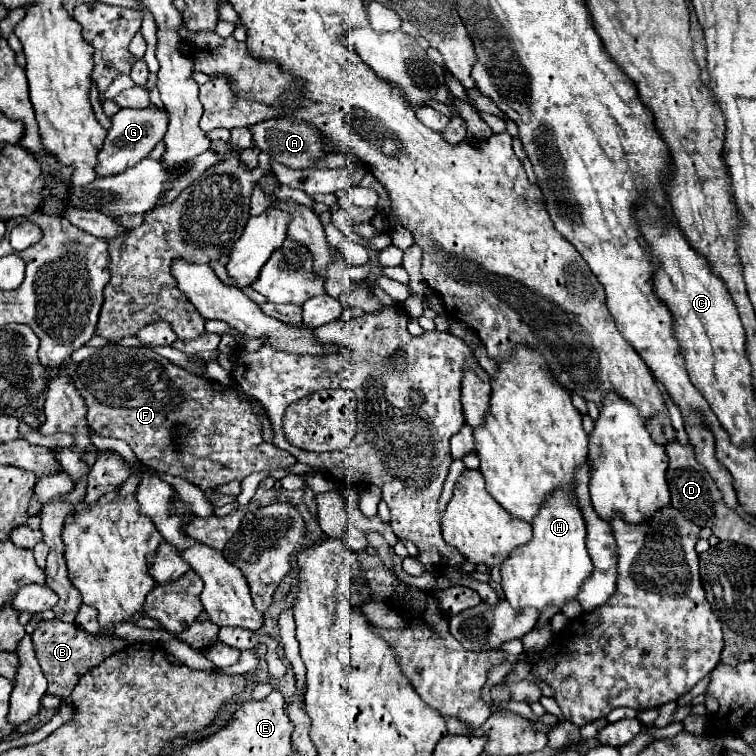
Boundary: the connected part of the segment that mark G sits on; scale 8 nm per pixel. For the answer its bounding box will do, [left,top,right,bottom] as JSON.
[95,106,167,178]

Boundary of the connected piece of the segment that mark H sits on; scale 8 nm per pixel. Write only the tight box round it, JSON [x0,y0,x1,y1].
[501,492,593,612]

